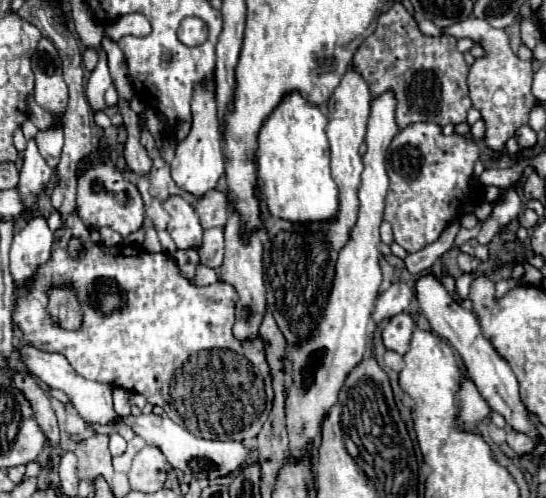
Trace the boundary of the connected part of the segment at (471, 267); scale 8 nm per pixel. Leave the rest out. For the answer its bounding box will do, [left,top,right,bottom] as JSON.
[459,252,479,273]

